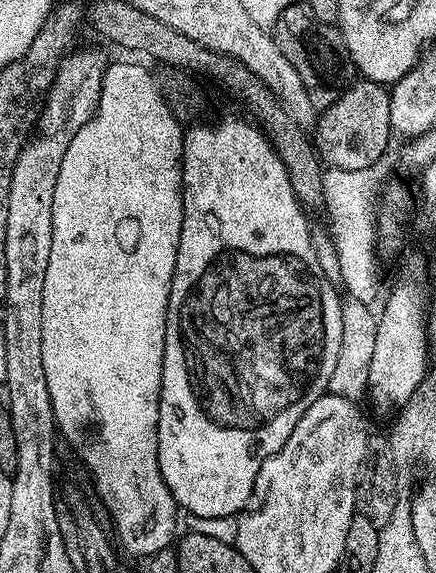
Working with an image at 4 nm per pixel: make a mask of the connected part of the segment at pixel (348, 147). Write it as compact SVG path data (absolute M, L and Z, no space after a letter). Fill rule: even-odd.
M354 81L327 109L320 111L315 127L315 149L330 167L361 169L373 165L391 146L391 100L380 82Z

